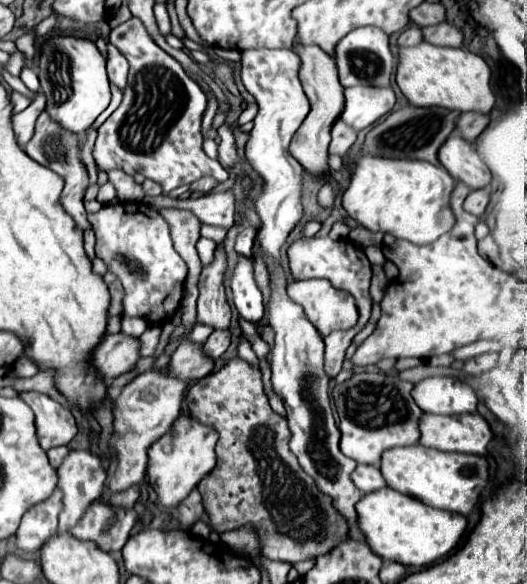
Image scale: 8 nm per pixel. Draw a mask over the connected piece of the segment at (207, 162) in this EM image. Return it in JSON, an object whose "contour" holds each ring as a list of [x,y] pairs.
{"contour":[[[136,17],[112,29],[110,43],[128,59],[130,75],[120,107],[98,129],[94,145],[96,165],[102,171],[122,169],[128,175],[142,173],[160,183],[164,195],[180,185],[194,183],[202,175],[212,175],[218,181],[228,179],[228,171],[202,151],[200,123],[206,111],[206,95],[198,83],[150,39]]]}

